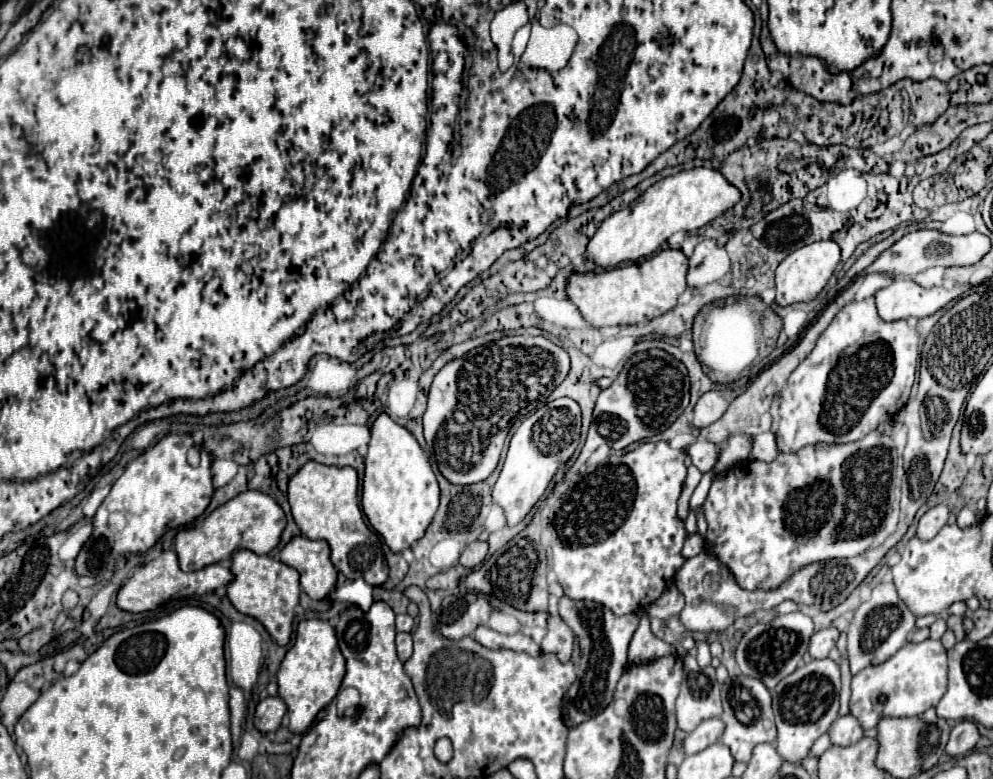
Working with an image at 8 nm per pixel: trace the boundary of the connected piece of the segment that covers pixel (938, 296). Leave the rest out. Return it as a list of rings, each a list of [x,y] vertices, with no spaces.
[[[895,278],[895,282],[875,294],[875,304],[879,316],[885,322],[907,320],[907,318],[927,318],[941,310],[951,300],[963,296],[969,286],[959,288],[921,288],[909,278]]]

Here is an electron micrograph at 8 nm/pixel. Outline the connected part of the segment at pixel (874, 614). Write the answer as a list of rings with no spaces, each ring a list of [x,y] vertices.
[[[881,582],[879,586],[875,586],[871,598],[857,608],[847,630],[847,654],[849,654],[851,674],[857,674],[867,666],[877,666],[889,660],[909,640],[913,628],[915,628],[915,616],[901,602],[895,586],[891,582],[887,584]]]

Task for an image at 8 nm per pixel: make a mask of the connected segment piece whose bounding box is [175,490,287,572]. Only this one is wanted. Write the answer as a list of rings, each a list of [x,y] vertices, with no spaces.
[[[247,490],[229,500],[227,504],[215,508],[199,526],[181,528],[175,536],[175,550],[179,556],[181,570],[195,572],[209,564],[227,560],[237,550],[251,550],[255,554],[269,554],[279,542],[287,526],[283,508],[267,494],[257,490]]]

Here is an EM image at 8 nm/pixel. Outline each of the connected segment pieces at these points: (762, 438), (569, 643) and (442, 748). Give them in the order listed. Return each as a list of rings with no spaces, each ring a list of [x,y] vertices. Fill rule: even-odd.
[[[771,432],[757,434],[751,438],[751,452],[747,460],[761,460],[761,462],[773,462],[777,456],[777,444]]]
[[[551,616],[549,618],[549,636],[543,638],[541,650],[545,654],[547,652],[557,654],[557,658],[561,658],[561,662],[569,662],[571,652],[573,652],[573,640],[575,640],[573,630],[559,616]]]
[[[441,738],[437,744],[435,744],[435,756],[441,760],[441,762],[447,762],[451,758],[453,750],[451,750],[451,742],[449,738]]]

